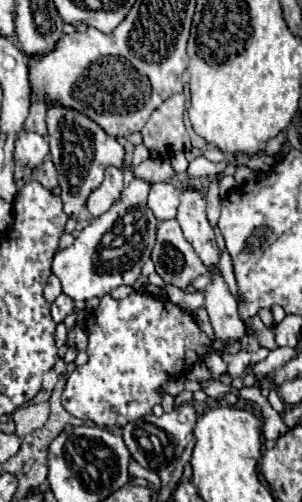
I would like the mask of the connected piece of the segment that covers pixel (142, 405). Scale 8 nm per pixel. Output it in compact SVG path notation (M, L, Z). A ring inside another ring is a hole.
M138 291L120 301L104 295L98 309L86 319L86 331L88 363L76 367L70 373L66 389L62 393L62 405L74 417L92 421L98 427L124 427L128 421L136 421L136 417L148 415L152 407L162 401L162 393L158 393L156 389L160 385L166 385L172 377L186 373L196 363L196 359L204 359L210 349L210 339L200 327L196 327L192 313L184 311L164 297L150 297Z

